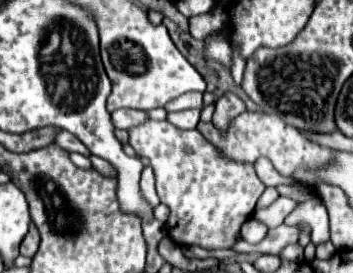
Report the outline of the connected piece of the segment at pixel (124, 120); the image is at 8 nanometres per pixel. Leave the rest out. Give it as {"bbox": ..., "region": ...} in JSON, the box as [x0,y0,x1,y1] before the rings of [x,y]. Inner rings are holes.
{"bbox":[112,109,148,131],"region":[[[118,109],[112,113],[112,123],[116,129],[126,129],[130,131],[132,127],[142,125],[144,121],[148,121],[148,113],[146,111],[138,111],[138,109]]]}

